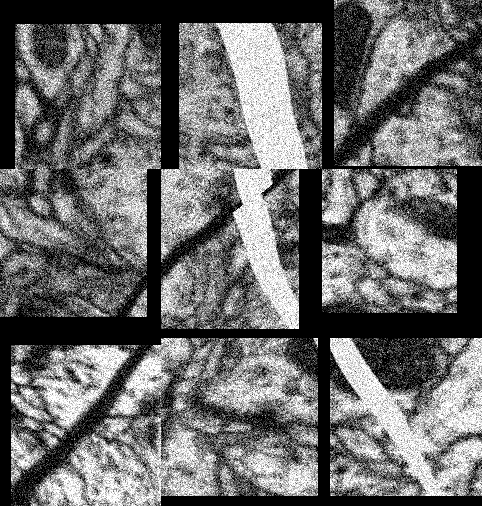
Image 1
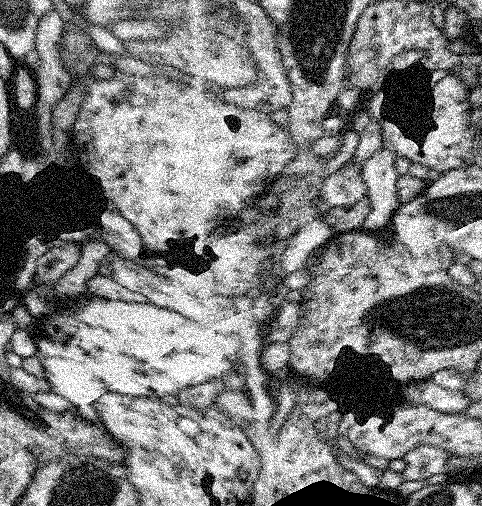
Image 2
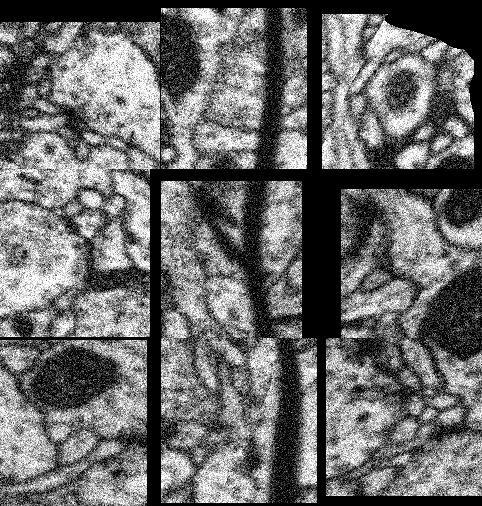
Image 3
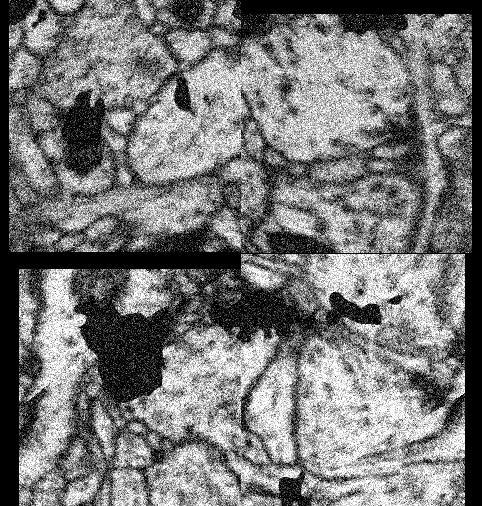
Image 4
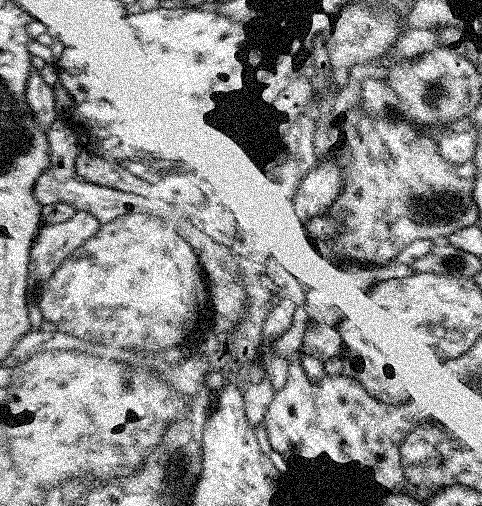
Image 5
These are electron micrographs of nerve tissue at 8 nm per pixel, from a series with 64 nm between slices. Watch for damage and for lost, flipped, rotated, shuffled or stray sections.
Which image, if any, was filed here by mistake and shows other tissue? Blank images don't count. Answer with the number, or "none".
none

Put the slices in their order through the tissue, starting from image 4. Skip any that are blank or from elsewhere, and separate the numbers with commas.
4, 5, 3, 1, 2

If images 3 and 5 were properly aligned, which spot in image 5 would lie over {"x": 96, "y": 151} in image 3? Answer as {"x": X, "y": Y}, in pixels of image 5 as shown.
{"x": 282, "y": 449}

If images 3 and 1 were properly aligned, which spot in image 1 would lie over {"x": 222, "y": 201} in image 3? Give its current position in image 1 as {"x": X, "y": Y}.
{"x": 215, "y": 182}

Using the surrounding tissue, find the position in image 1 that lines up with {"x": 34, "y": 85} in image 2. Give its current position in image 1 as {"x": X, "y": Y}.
{"x": 52, "y": 131}

